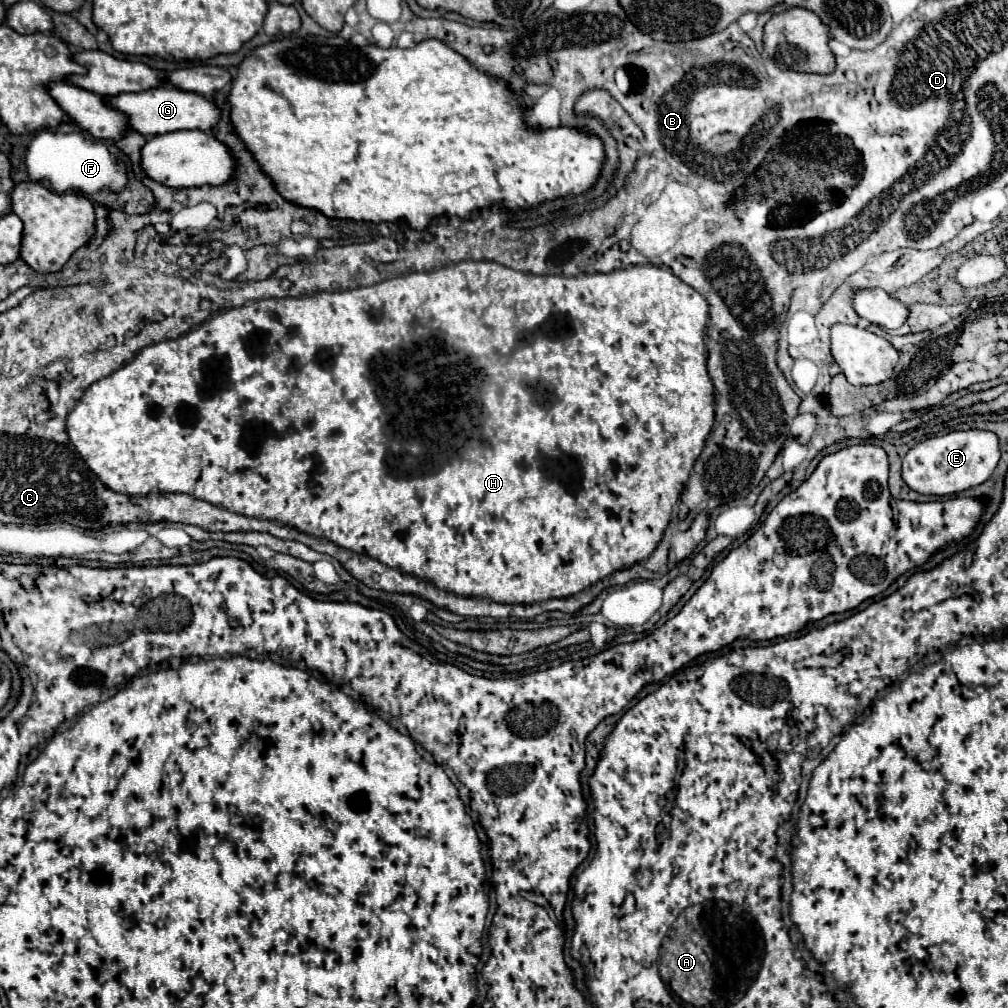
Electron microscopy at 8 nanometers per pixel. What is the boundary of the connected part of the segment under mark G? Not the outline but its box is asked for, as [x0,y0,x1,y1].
[103,85,219,137]

